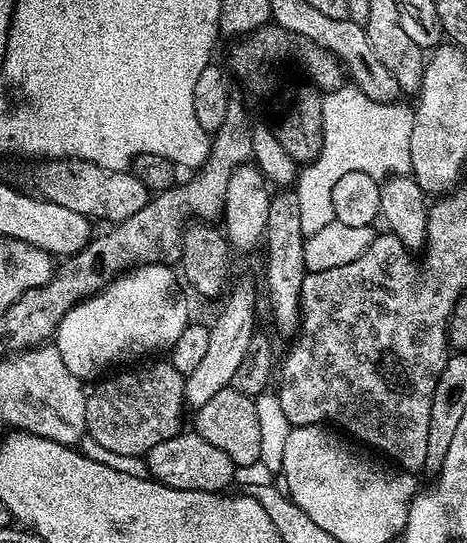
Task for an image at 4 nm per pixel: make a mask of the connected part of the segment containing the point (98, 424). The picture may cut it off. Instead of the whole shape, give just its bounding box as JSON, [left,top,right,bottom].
[85,359,186,457]

